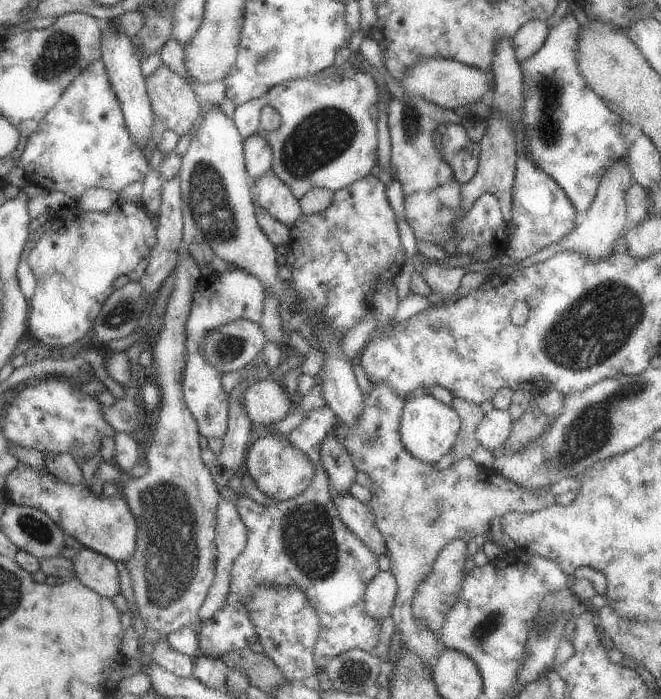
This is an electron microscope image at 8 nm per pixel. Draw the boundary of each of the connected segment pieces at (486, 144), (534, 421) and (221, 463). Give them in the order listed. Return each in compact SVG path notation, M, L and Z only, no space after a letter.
M492 113L485 121L486 128L477 143L478 163L475 174L472 174L472 177L460 186L460 209L465 214L476 197L481 193L491 193L497 197L501 216L507 224L511 218L511 191L517 158L514 145L514 129L509 121L496 117Z
M531 402L523 411L523 414L511 423L509 436L501 443L505 455L513 454L522 449L528 442L531 442L540 432L552 421L553 416L545 416Z
M241 381L229 392L228 417L221 450L216 454L215 466L210 469L214 485L221 490L233 475L239 474L244 464L244 456L249 438L250 420L246 417L242 394L251 386L253 381Z

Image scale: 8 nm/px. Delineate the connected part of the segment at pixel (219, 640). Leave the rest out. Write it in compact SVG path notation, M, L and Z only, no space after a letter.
M325 405L307 411L303 422L286 436L289 444L307 456L314 466L314 475L305 490L284 501L272 499L268 506L243 495L236 498L235 516L241 519L248 535L243 550L230 568L229 594L225 602L213 616L200 622L195 655L215 659L257 641L255 629L244 609L244 602L252 597L252 590L257 585L295 587L307 597L320 620L318 639L313 648L313 660L319 670L347 649L373 651L379 638L380 622L365 614L359 605L367 583L378 571L378 556L339 520L328 489L327 475L318 461L321 441L336 423L335 415Z

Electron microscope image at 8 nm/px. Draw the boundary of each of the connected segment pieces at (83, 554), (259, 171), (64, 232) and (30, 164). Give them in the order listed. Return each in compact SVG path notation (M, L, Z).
M81 547L70 558L70 563L74 578L89 590L108 599L119 594L115 561L87 547Z
M255 132L242 139L242 153L249 180L269 172L272 154L267 141Z
M118 203L103 212L78 211L75 218L61 220L53 215L49 228L40 231L27 262L36 280L33 295L27 300L26 330L43 347L69 346L92 328L103 301L121 280L137 281L143 274L146 258L155 242L152 220L140 204Z
M99 59L67 85L55 106L27 137L16 160L31 190L56 190L75 200L93 187L118 193L135 180L141 182L150 164L154 163L145 161L127 132L119 101Z

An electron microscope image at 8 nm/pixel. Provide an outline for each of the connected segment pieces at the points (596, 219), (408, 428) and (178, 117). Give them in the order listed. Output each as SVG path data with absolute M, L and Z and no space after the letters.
M625 157L615 161L600 178L593 200L585 209L582 219L576 222L575 226L565 236L557 240L555 244L547 245L547 248L543 250L545 256L551 256L553 252L573 251L595 262L611 254L612 244L619 234L624 231L626 219L624 194L631 186L632 181Z
M431 395L413 396L404 401L399 417L398 433L401 446L417 460L433 465L447 456L455 442L460 420L457 413Z
M164 64L144 78L150 109L167 130L184 135L196 122L201 103L190 84Z

